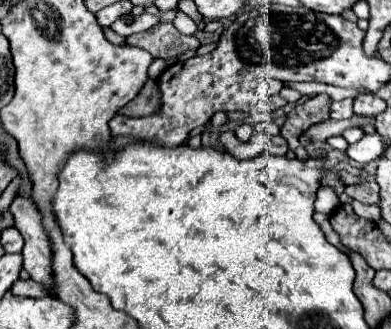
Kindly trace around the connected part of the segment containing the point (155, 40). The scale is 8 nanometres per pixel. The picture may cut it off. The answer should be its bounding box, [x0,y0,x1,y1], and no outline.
[126,23,200,59]

